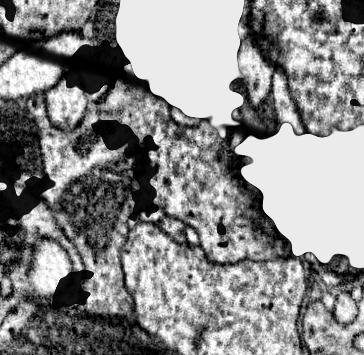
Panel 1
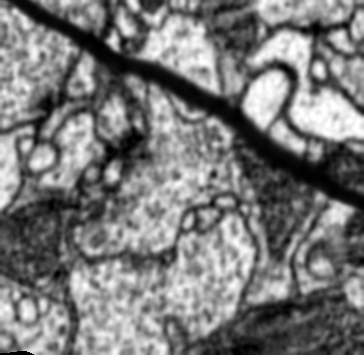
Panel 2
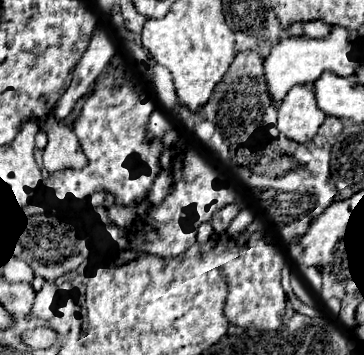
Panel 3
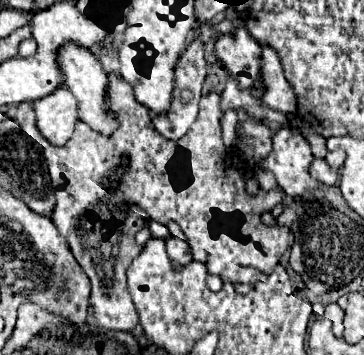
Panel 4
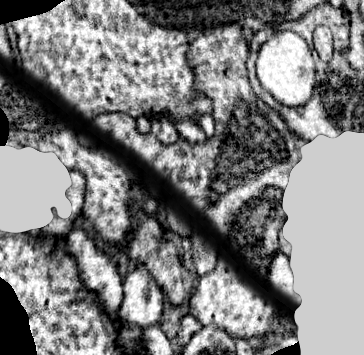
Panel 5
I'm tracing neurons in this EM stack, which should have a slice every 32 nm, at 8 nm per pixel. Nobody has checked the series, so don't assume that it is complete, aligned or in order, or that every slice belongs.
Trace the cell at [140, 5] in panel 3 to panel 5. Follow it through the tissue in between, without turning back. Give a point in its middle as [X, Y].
[208, 354]

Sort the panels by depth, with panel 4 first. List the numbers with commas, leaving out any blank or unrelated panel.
4, 2, 1, 5, 3

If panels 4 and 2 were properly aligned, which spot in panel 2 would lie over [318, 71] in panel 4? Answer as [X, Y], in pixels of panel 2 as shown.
[44, 59]

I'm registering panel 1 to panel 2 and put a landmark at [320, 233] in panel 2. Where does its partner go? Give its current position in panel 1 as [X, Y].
[54, 237]

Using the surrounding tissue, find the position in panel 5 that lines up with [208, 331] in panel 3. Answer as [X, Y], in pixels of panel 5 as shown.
[167, 42]

